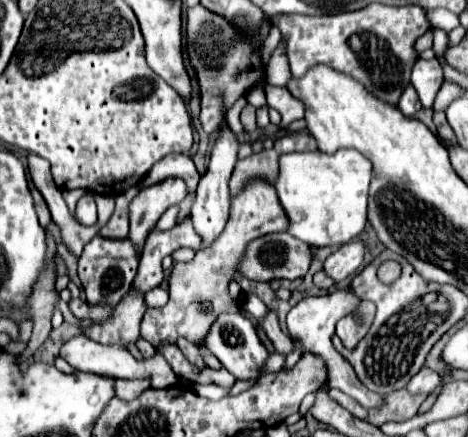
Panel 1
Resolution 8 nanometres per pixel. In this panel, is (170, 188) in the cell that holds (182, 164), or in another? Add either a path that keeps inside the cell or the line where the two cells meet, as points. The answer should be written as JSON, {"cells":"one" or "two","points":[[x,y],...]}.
{"cells":"two","points":[[141,187],[155,186],[157,183],[163,182],[165,179],[168,179],[170,177],[178,177],[184,179],[184,182],[187,184],[189,193]]}

